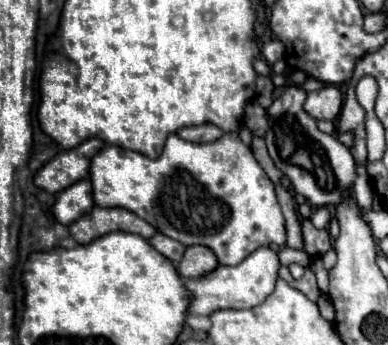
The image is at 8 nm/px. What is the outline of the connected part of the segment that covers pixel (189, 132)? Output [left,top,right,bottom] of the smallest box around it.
[178,124,220,142]

